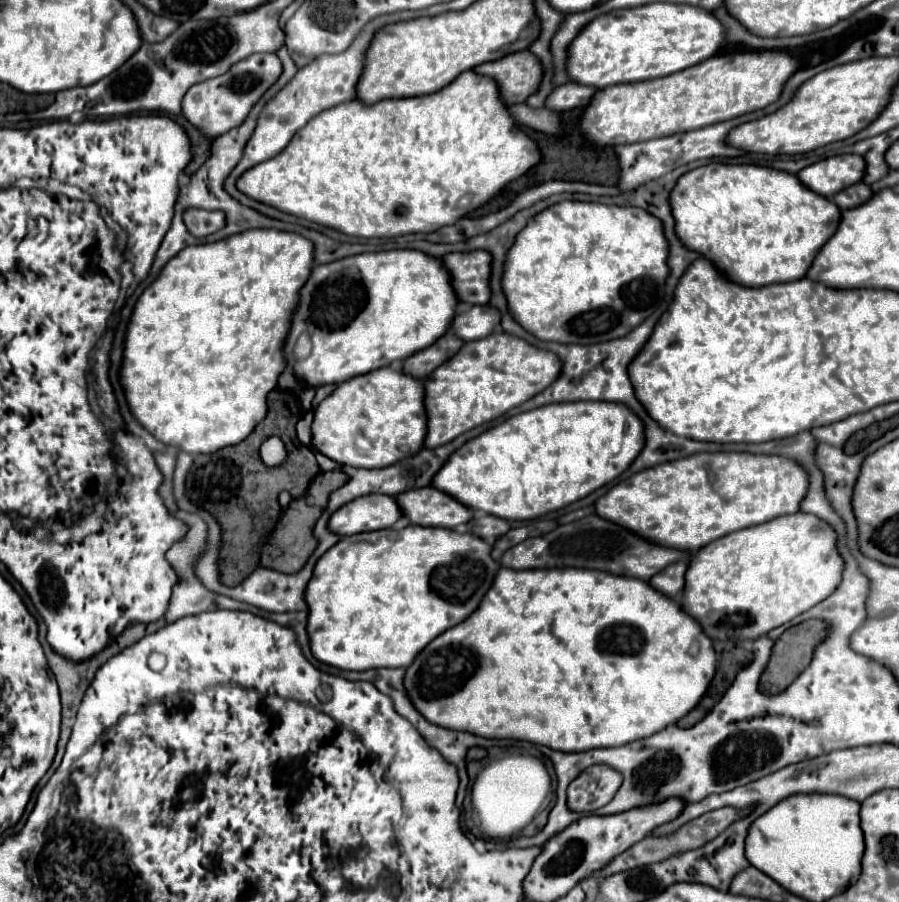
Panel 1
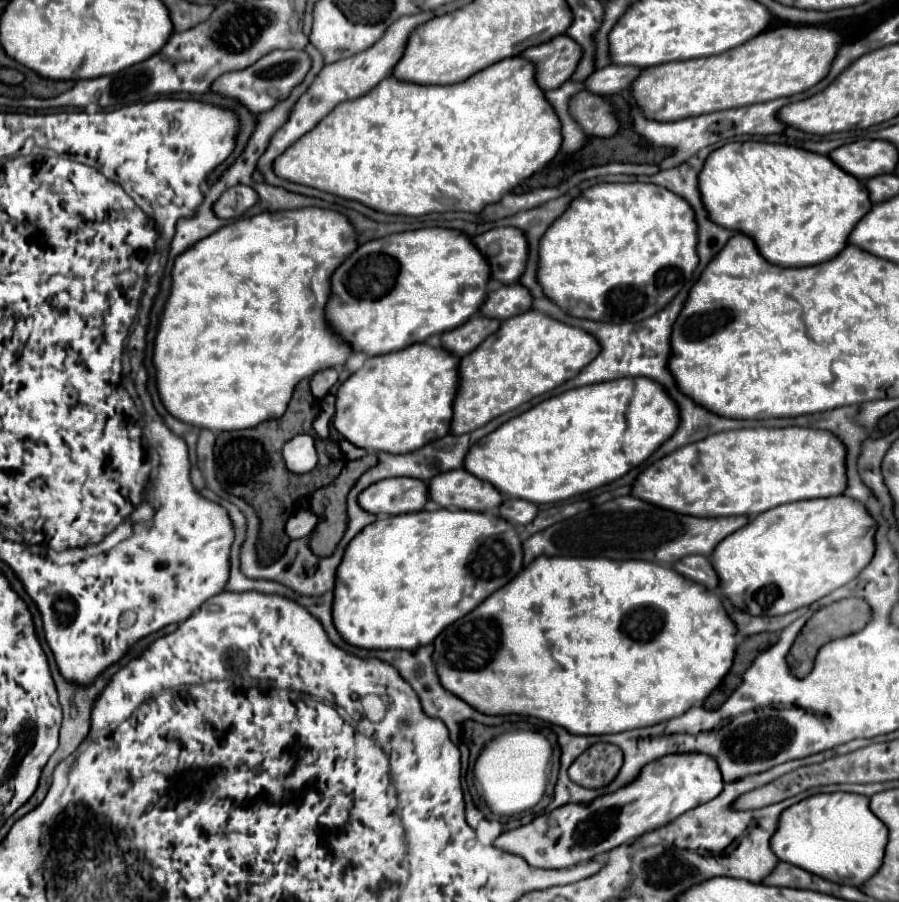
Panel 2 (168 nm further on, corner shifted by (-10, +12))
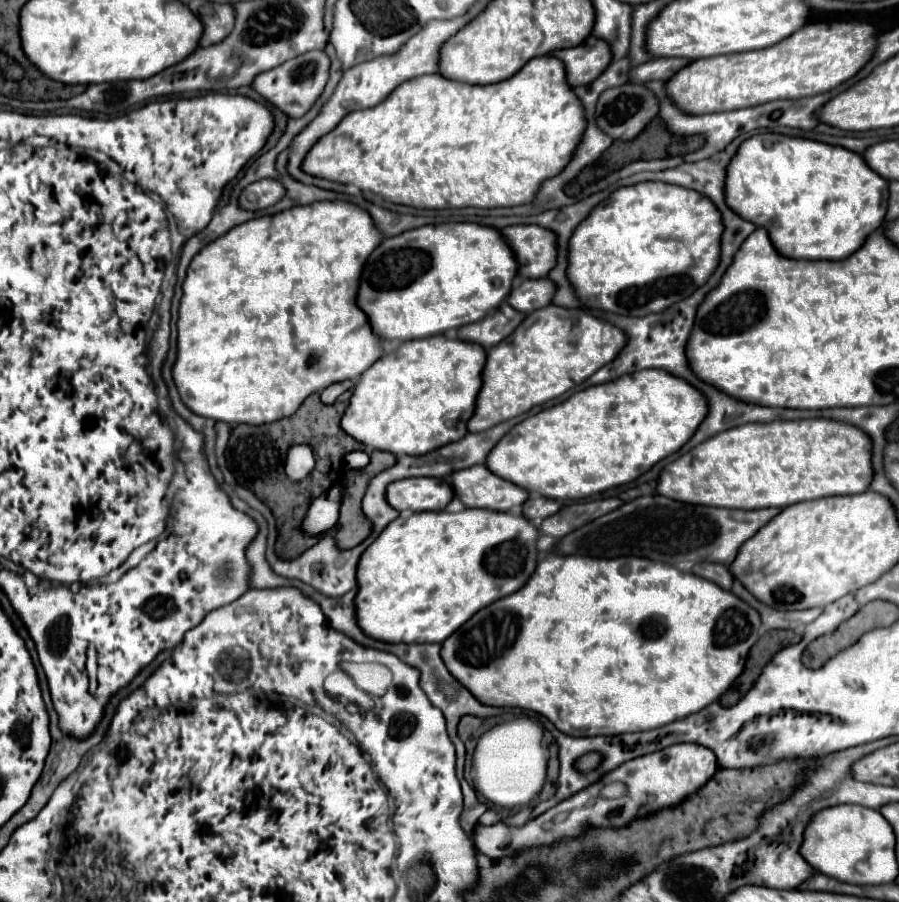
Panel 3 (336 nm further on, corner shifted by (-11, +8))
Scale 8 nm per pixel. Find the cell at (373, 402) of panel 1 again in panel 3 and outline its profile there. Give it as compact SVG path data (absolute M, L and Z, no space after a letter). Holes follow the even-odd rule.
M445 335L405 341L359 377L341 425L353 439L369 445L371 449L385 449L393 455L425 455L441 445L453 443L467 435L467 421L475 413L477 393L483 385L481 371L485 367L485 359L487 351L481 345L447 339Z

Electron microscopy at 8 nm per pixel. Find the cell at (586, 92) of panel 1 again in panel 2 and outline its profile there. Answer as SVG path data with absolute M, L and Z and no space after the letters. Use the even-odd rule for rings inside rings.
M608 65L604 69L594 71L586 81L584 87L590 93L596 95L612 95L612 93L620 93L624 91L630 81L634 81L634 77L640 73L640 69L632 69L632 67L622 67L622 65Z

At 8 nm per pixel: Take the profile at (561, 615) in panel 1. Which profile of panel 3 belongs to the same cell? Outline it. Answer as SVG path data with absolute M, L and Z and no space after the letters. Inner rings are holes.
M549 555L539 561L533 577L513 595L495 601L493 605L477 611L461 629L457 629L441 649L441 657L447 669L465 685L481 703L497 707L521 707L531 709L547 717L559 731L573 737L591 737L591 735L621 735L645 729L657 729L673 721L685 719L691 713L701 711L715 699L719 699L727 687L743 673L747 653L763 635L763 623L757 609L733 595L731 591L705 581L693 573L675 569L673 565L651 561L645 557L617 557L617 559L597 559L581 555Z

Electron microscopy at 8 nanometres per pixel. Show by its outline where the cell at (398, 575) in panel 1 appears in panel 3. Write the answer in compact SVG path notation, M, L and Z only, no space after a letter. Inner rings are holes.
M421 511L411 513L407 519L397 517L361 555L357 569L359 593L355 597L359 627L367 635L389 643L443 643L479 609L519 591L527 583L539 563L537 539L539 529L523 515L509 511Z

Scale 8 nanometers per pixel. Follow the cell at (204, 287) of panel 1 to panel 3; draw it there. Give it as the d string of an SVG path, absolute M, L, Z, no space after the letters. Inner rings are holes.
M319 201L247 221L245 225L239 225L237 229L225 233L225 237L219 237L217 241L201 249L201 253L193 257L193 265L189 265L189 273L183 283L183 299L177 321L179 355L173 367L173 379L177 383L183 403L197 415L211 417L215 421L225 421L229 425L265 425L293 415L311 393L321 393L325 387L345 379L357 379L363 371L367 371L379 357L383 357L383 339L377 333L373 333L367 315L357 307L357 289L363 267L369 255L377 249L377 245L381 245L381 241L383 233L373 223L373 217L359 205L353 205L349 201Z

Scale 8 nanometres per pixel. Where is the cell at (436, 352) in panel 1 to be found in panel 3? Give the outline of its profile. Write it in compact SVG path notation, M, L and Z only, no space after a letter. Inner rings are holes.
M501 303L495 309L495 313L487 315L485 319L481 319L477 323L461 327L459 339L475 341L489 351L491 347L501 343L505 337L509 337L509 333L513 333L525 317L527 317L527 313L513 309L509 303Z

